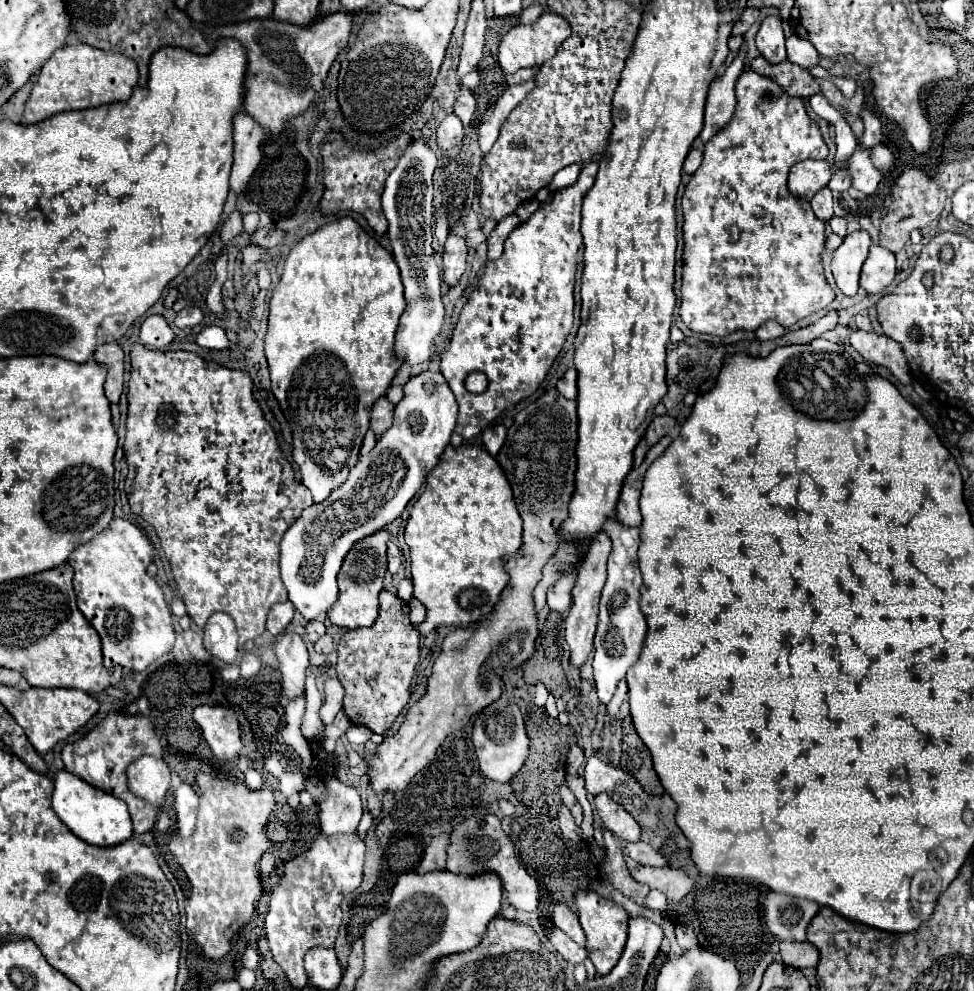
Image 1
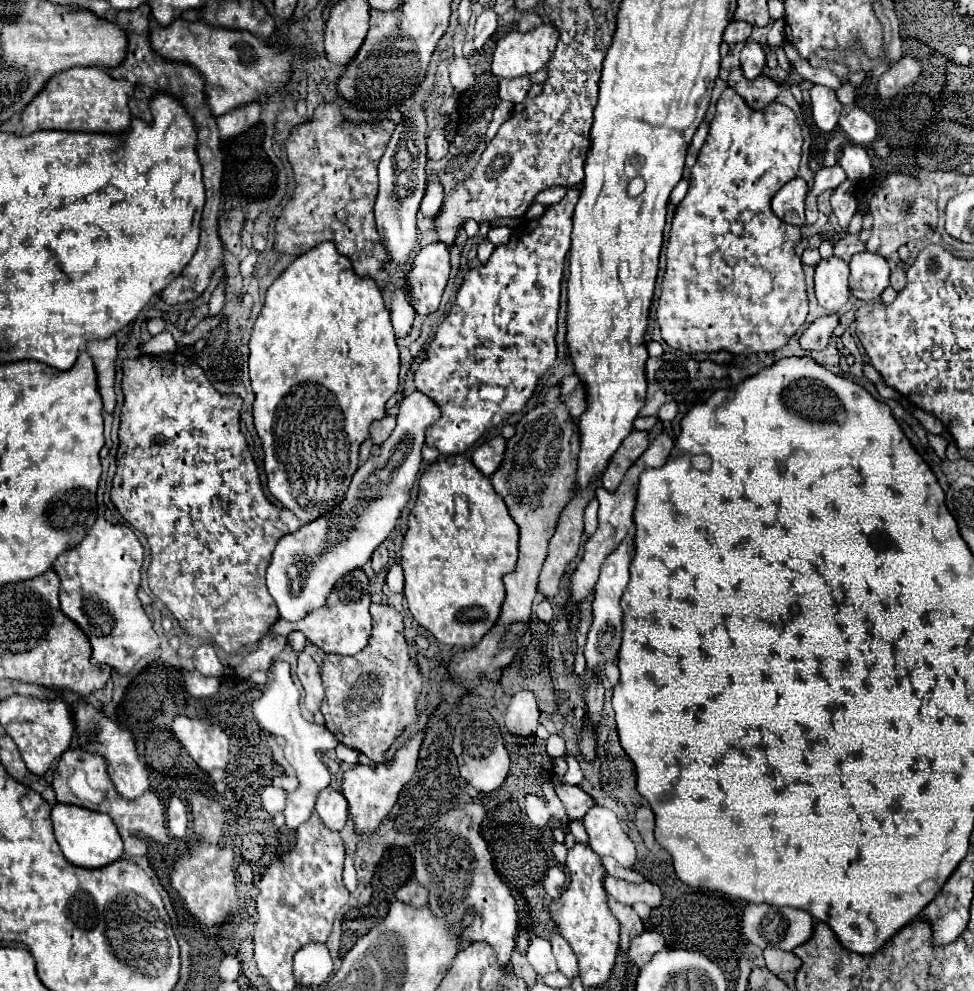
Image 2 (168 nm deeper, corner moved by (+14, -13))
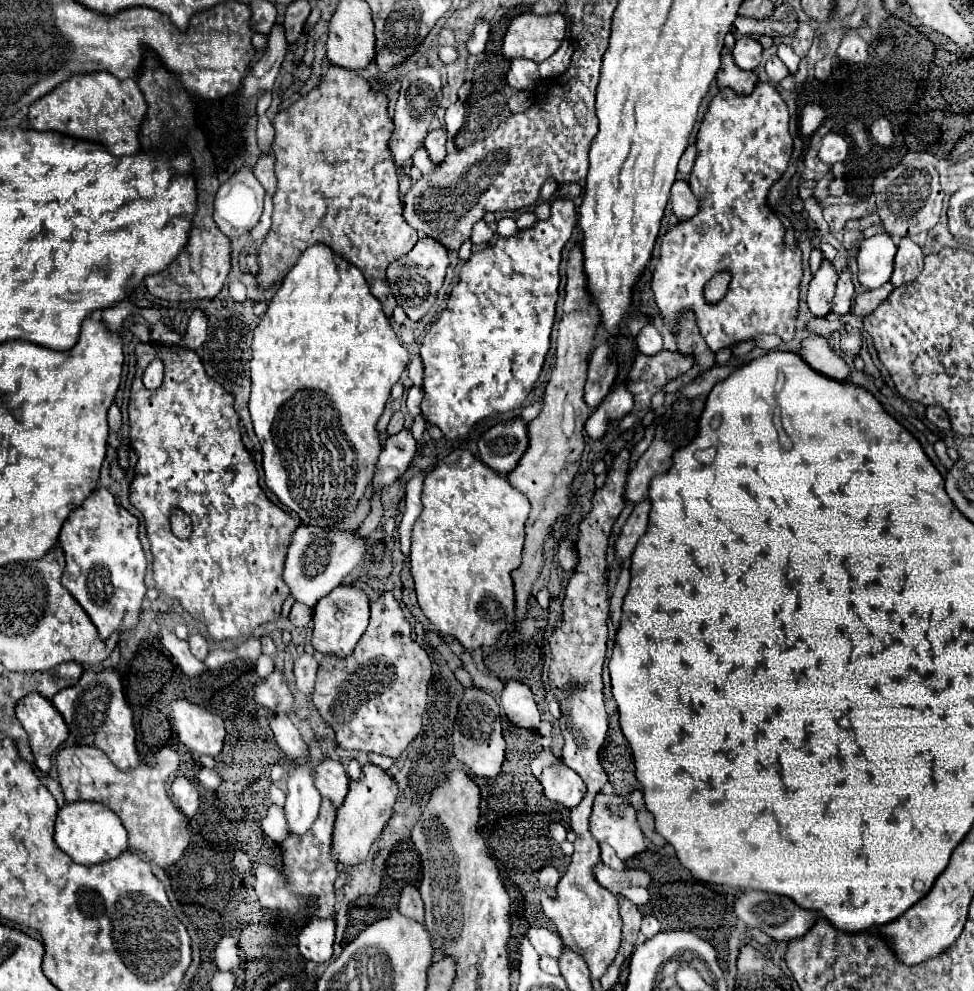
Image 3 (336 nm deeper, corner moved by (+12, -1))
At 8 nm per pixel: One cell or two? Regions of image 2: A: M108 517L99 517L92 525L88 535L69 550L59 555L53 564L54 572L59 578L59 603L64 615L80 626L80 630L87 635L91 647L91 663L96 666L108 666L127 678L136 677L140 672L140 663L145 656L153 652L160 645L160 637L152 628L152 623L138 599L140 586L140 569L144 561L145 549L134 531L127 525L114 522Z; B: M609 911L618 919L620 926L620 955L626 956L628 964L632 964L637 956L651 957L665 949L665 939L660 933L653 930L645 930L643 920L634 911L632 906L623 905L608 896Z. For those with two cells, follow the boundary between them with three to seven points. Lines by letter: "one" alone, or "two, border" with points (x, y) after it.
A: one
B: two, border (644, 929), (630, 942), (626, 955)

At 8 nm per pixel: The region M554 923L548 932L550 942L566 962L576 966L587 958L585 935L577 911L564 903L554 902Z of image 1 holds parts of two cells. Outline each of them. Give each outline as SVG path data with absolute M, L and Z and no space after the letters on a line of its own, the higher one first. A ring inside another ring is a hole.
M554 902L552 905L554 905L554 923L552 926L558 927L574 942L585 947L585 935L577 911L573 911L560 902Z
M554 927L552 930L554 932L551 930L548 932L549 940L554 945L554 948L556 948L558 954L561 954L566 962L570 962L570 964L576 966L586 960L587 951L585 947L574 942L572 938L569 938L568 935L563 933L562 930L559 930L558 927Z

